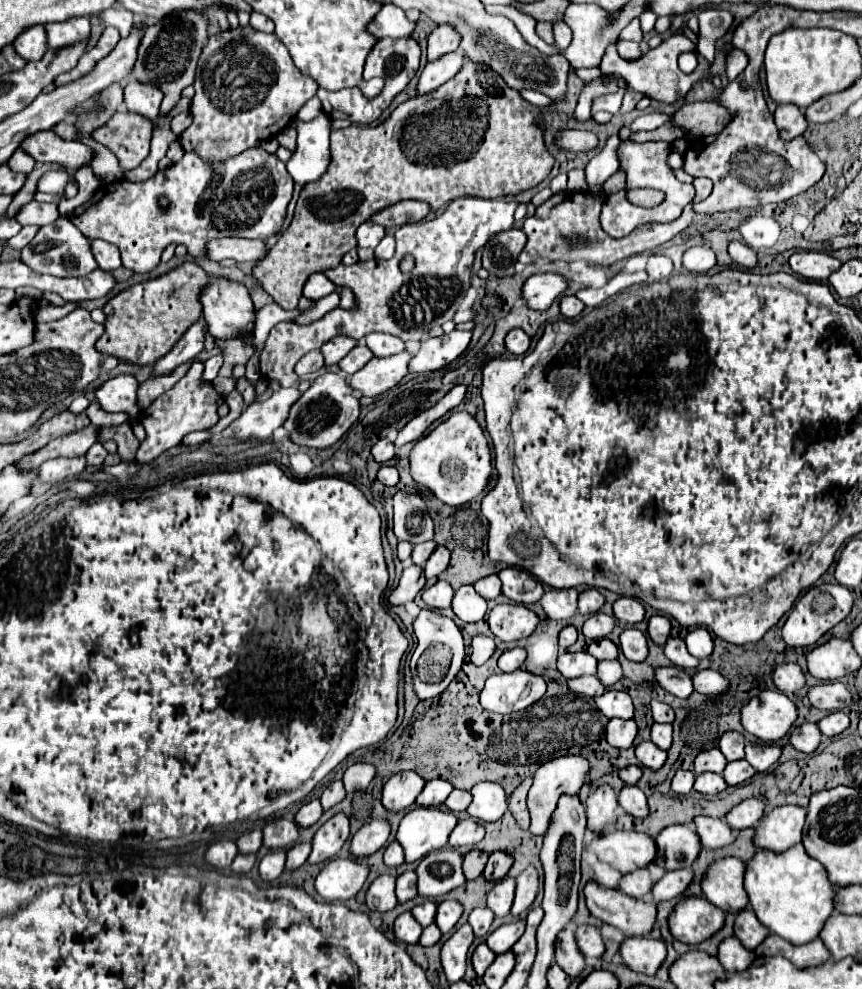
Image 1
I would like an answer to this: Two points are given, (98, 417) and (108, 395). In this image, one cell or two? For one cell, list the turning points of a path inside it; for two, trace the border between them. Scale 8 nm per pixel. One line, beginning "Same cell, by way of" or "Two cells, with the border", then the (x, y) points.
Two cells, with the border (97, 402), (106, 412), (125, 412), (128, 413), (131, 418)

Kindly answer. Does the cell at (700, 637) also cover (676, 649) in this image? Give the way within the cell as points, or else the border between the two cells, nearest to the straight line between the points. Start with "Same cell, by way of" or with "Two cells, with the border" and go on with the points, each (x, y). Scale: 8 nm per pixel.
Two cells, with the border (685, 639), (688, 652), (692, 656), (694, 656), (694, 658), (700, 660)

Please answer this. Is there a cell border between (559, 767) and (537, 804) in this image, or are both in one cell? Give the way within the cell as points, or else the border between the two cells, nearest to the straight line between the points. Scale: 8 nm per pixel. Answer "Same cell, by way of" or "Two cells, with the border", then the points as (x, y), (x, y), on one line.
Same cell, by way of (551, 784)

